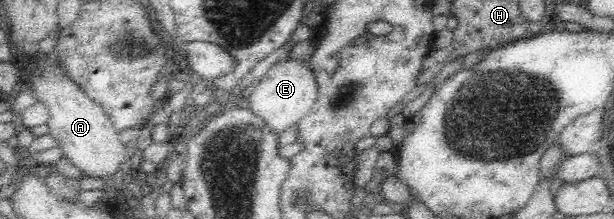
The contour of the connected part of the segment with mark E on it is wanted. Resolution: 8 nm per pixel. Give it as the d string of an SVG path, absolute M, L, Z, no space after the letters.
M280 60L278 64L272 66L272 69L268 70L262 80L251 86L249 110L262 119L262 122L266 123L266 127L276 135L296 126L304 118L309 108L314 105L318 88L314 73L310 70L309 64L306 62Z

